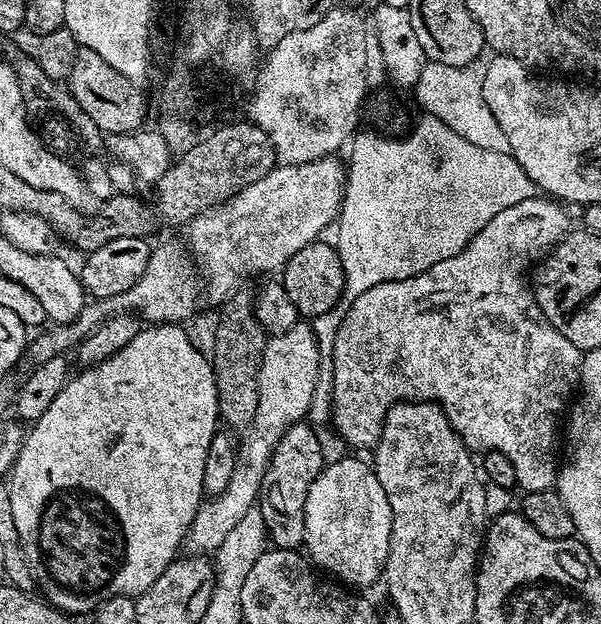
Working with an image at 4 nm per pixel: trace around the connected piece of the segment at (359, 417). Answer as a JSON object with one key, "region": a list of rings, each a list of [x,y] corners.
{"region":[[[540,194],[526,198],[526,202],[517,202],[515,206],[509,206],[506,210],[502,210],[502,214],[494,214],[494,218],[490,218],[490,222],[486,222],[486,226],[482,226],[482,230],[478,230],[478,234],[468,243],[468,247],[462,249],[454,258],[446,258],[414,278],[406,278],[398,282],[382,282],[378,286],[370,286],[370,290],[366,290],[366,294],[358,294],[358,298],[350,301],[344,308],[342,326],[338,326],[338,334],[334,338],[330,357],[332,361],[330,424],[331,427],[336,427],[337,434],[346,443],[353,444],[356,448],[375,449],[376,443],[380,441],[384,419],[392,409],[392,405],[409,400],[426,400],[440,405],[442,411],[448,415],[450,426],[456,431],[458,438],[462,438],[462,442],[473,453],[501,452],[506,454],[506,458],[510,458],[510,462],[514,462],[516,482],[524,492],[546,492],[555,485],[558,471],[556,435],[559,432],[561,435],[562,432],[560,415],[563,414],[564,407],[566,407],[566,412],[574,393],[577,391],[580,382],[582,353],[578,346],[574,346],[574,342],[570,342],[570,338],[558,334],[558,330],[554,330],[554,326],[546,318],[546,314],[542,314],[536,296],[532,293],[528,275],[533,265],[543,260],[568,235],[570,225],[568,225],[568,216],[564,211],[566,211],[565,205],[555,199],[545,198]]]}

